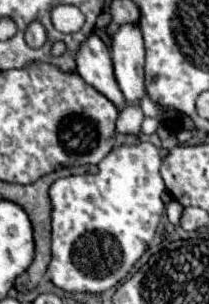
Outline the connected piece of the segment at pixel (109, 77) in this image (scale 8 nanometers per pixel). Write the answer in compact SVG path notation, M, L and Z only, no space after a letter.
M91 34L89 40L81 44L77 56L77 72L89 86L109 98L119 110L125 108L125 96L115 80L111 54L97 34Z

